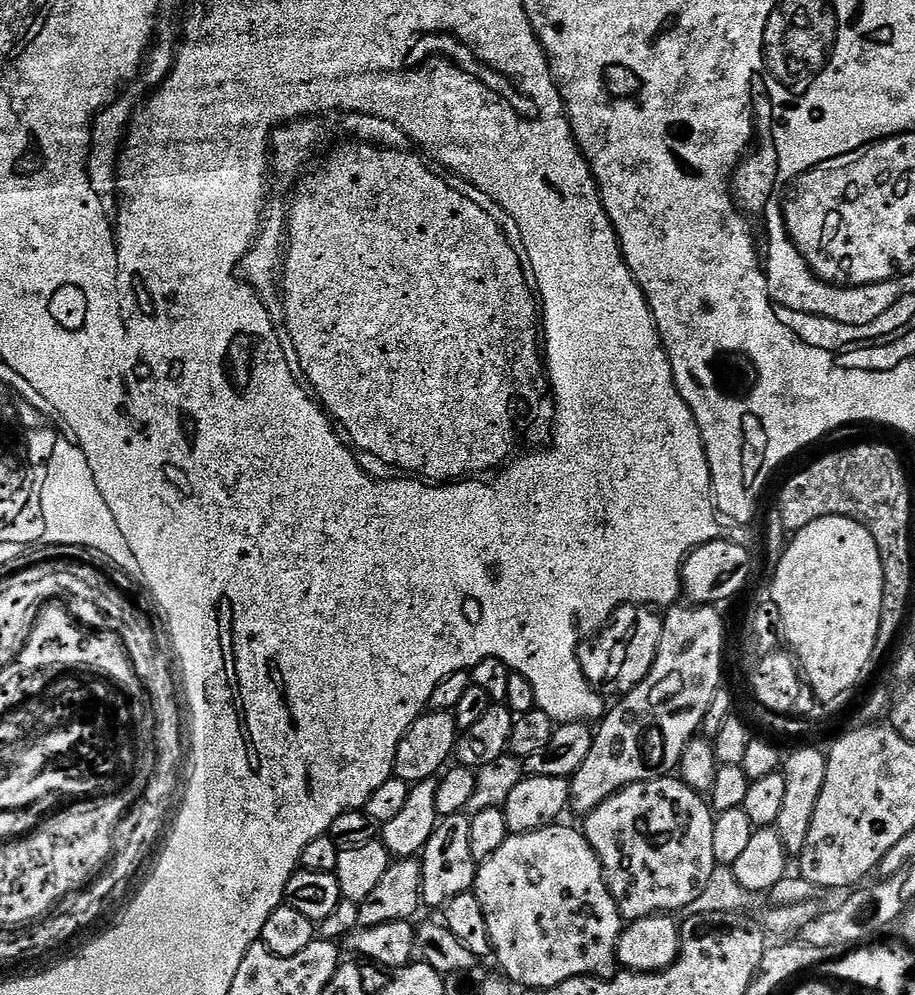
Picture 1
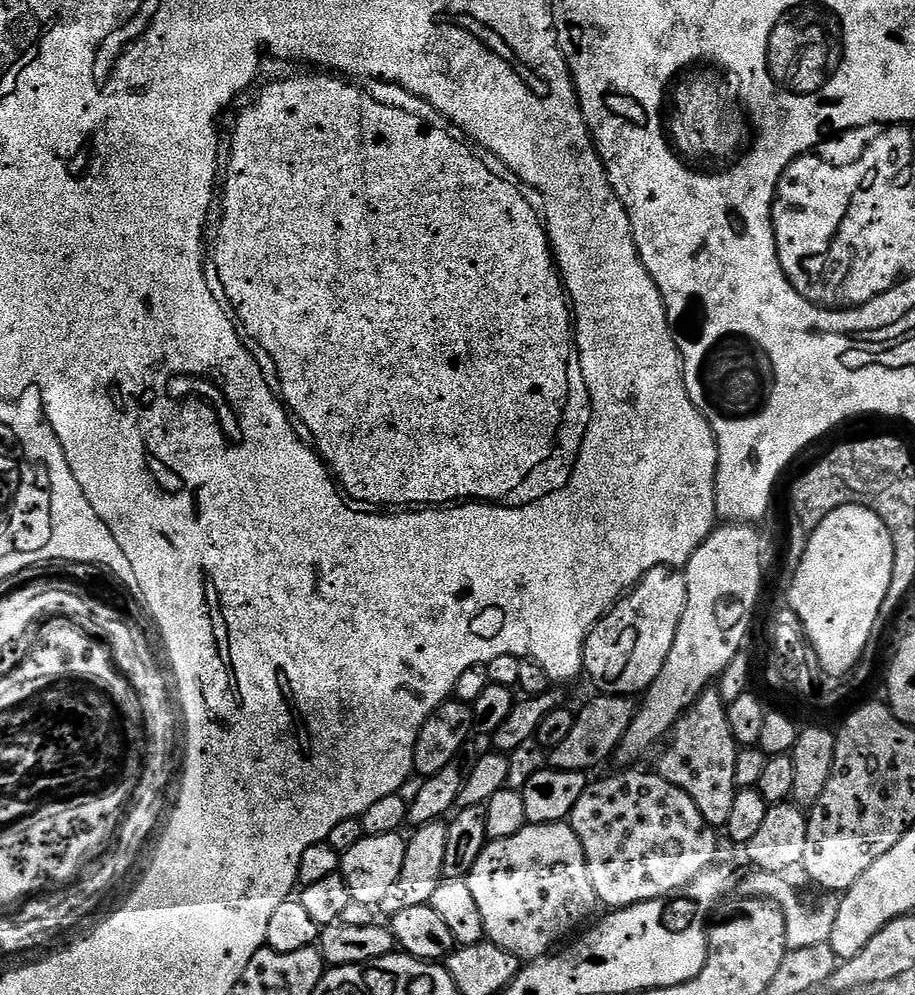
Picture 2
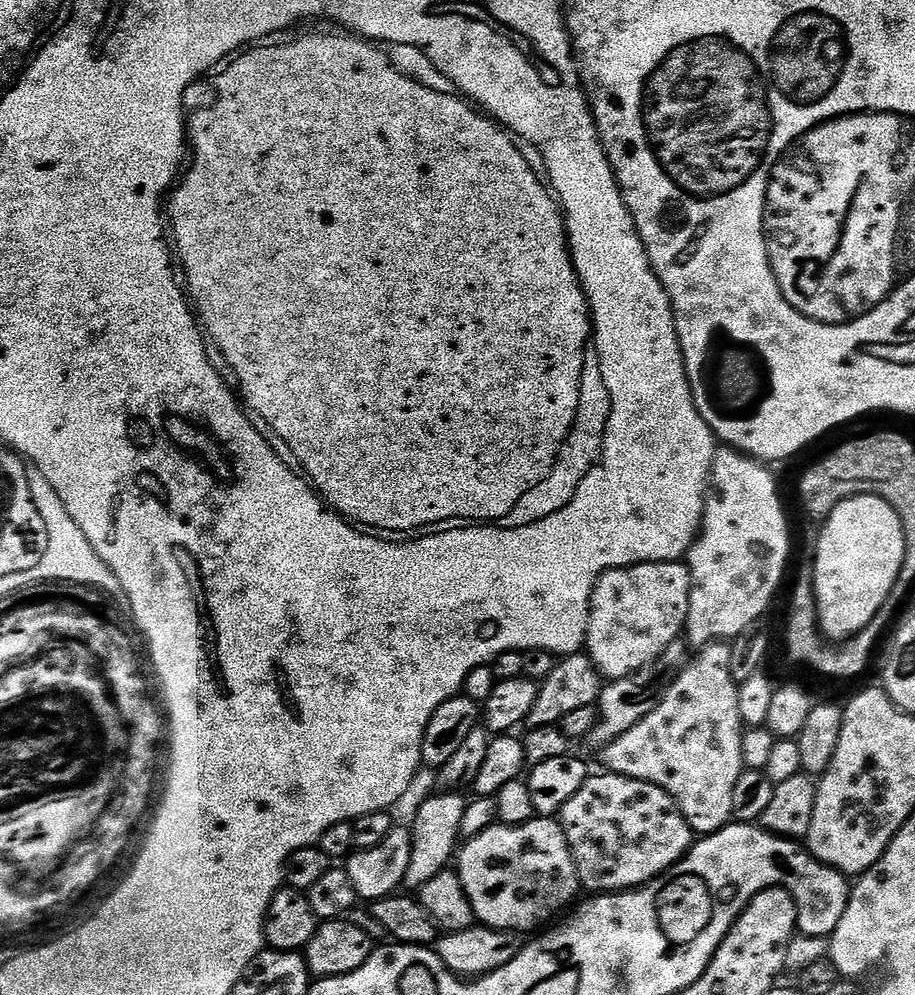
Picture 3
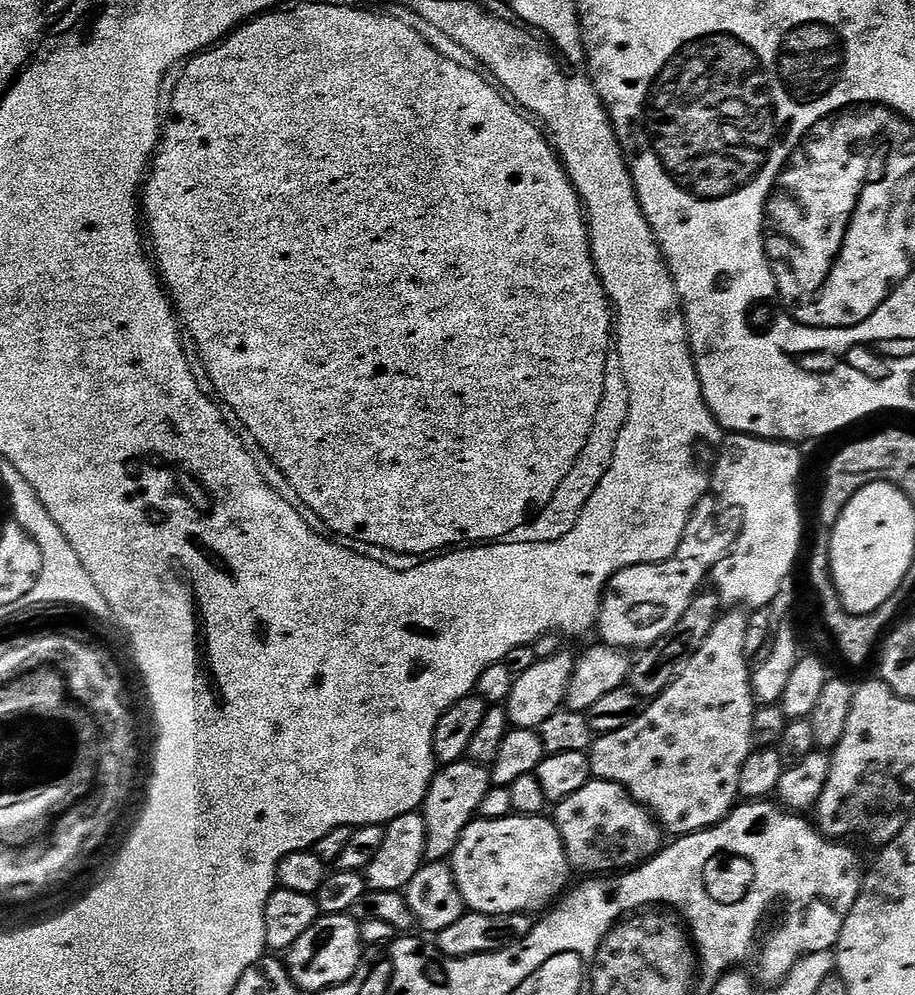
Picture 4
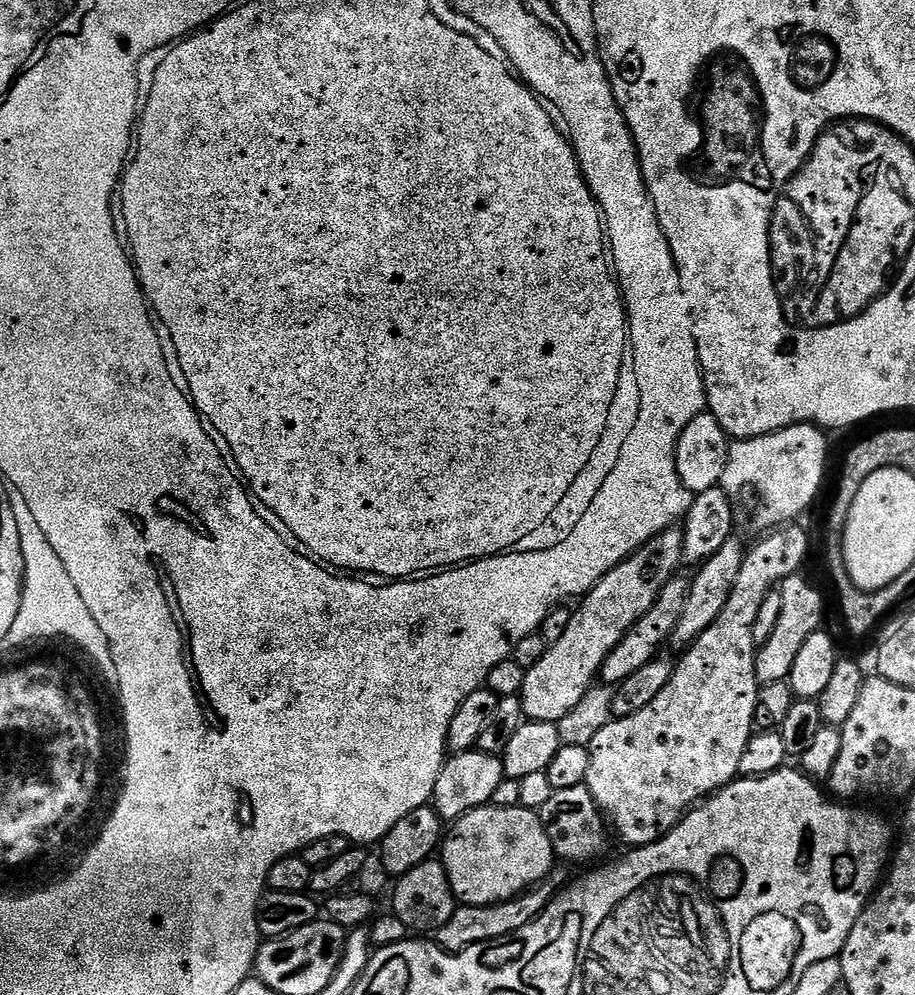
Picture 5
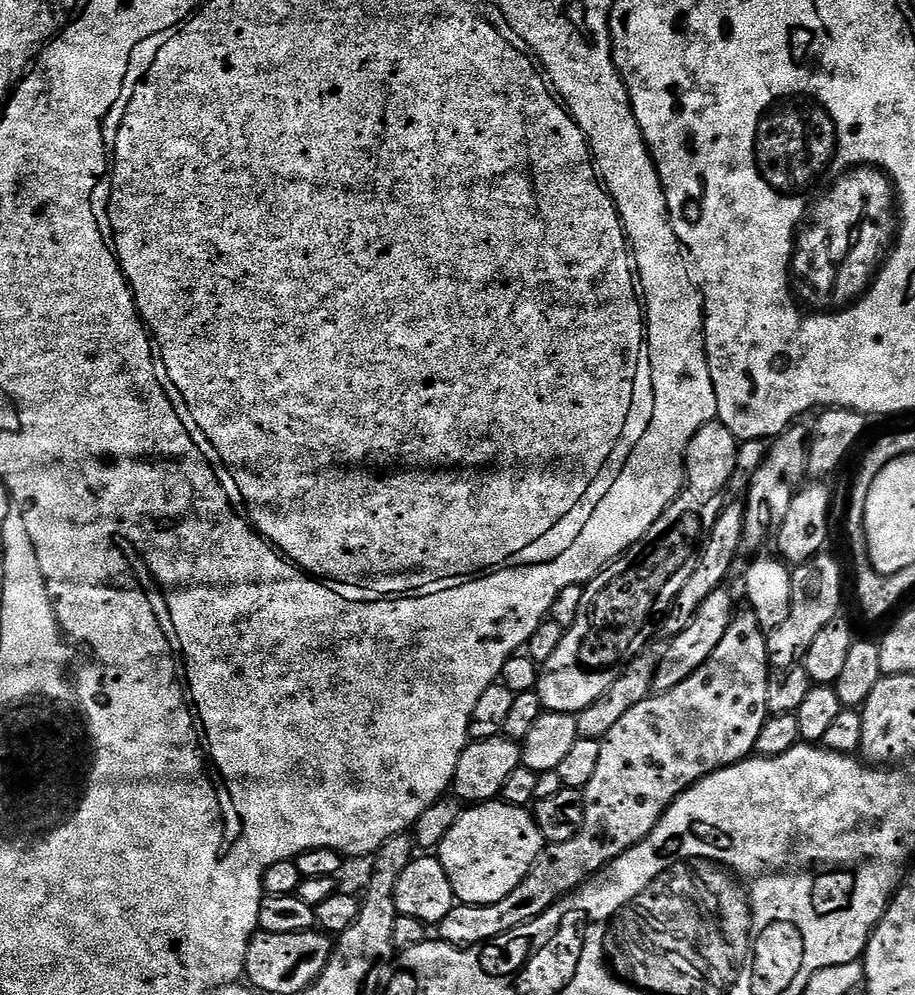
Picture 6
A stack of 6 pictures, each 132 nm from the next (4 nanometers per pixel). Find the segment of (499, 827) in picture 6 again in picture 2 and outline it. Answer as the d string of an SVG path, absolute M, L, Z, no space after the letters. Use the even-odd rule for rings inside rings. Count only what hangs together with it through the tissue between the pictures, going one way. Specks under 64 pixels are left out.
M568 822L529 824L510 838L485 844L482 854L478 854L478 862L474 862L466 879L470 891L478 901L478 911L482 913L485 937L520 962L544 959L557 946L563 945L579 924L587 925L593 919L592 911L598 908L594 882L590 882L590 870L586 866L582 842L578 842L578 834L574 834L571 823Z

